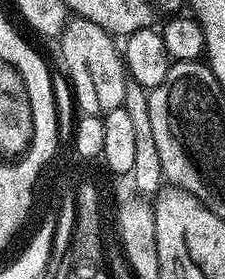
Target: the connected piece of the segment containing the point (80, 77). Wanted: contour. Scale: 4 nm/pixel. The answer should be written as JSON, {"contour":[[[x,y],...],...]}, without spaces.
{"contour":[[[75,16],[67,22],[57,39],[59,54],[63,57],[62,69],[70,81],[74,101],[83,114],[105,115],[122,106],[125,88],[129,81],[123,55],[117,49],[116,39],[93,20]]]}

